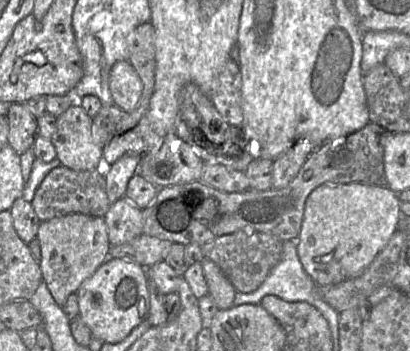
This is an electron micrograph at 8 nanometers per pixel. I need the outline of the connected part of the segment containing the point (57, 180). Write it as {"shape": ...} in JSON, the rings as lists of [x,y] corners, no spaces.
{"shape":[[[62,165],[47,174],[38,186],[31,203],[40,221],[69,214],[104,217],[111,205],[102,169],[73,170]]]}

